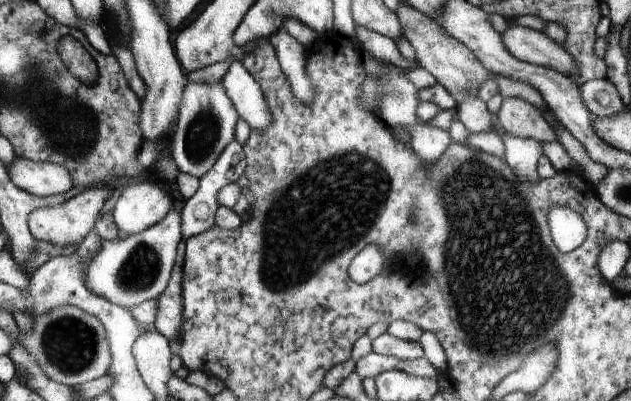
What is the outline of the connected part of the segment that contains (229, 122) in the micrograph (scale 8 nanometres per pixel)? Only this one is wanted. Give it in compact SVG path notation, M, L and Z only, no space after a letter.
M187 78L185 90L181 92L181 106L177 110L177 124L169 142L169 154L179 172L201 178L217 162L221 150L235 140L235 124L239 118L241 116L237 108L233 108L223 86L223 78L213 84L193 82Z

